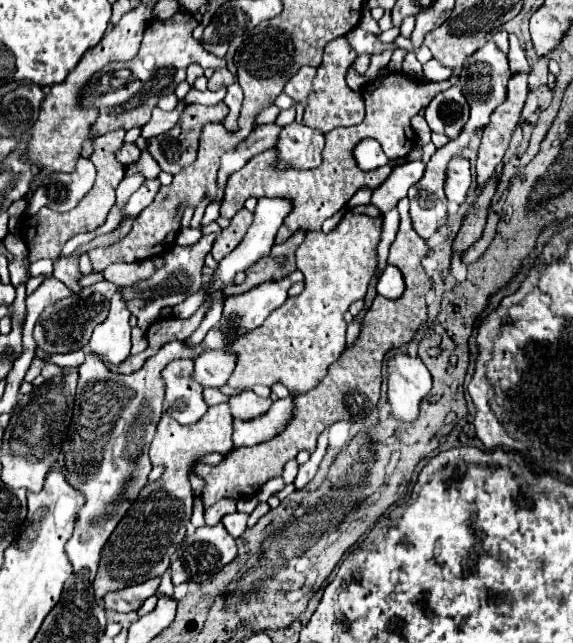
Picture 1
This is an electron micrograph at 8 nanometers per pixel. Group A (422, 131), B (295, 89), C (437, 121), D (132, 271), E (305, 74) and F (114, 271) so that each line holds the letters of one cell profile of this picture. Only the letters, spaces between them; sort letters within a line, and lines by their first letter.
A
B E
C
D F

